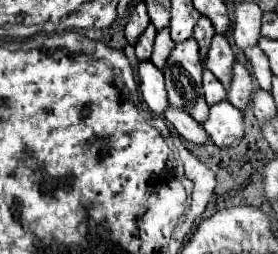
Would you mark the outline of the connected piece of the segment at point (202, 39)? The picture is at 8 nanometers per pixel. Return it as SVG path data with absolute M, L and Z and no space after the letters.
M200 17L198 23L196 23L196 29L194 29L194 39L196 39L198 45L200 45L200 57L202 57L202 59L206 59L206 55L208 55L212 37L214 37L212 23L208 21L208 17Z

